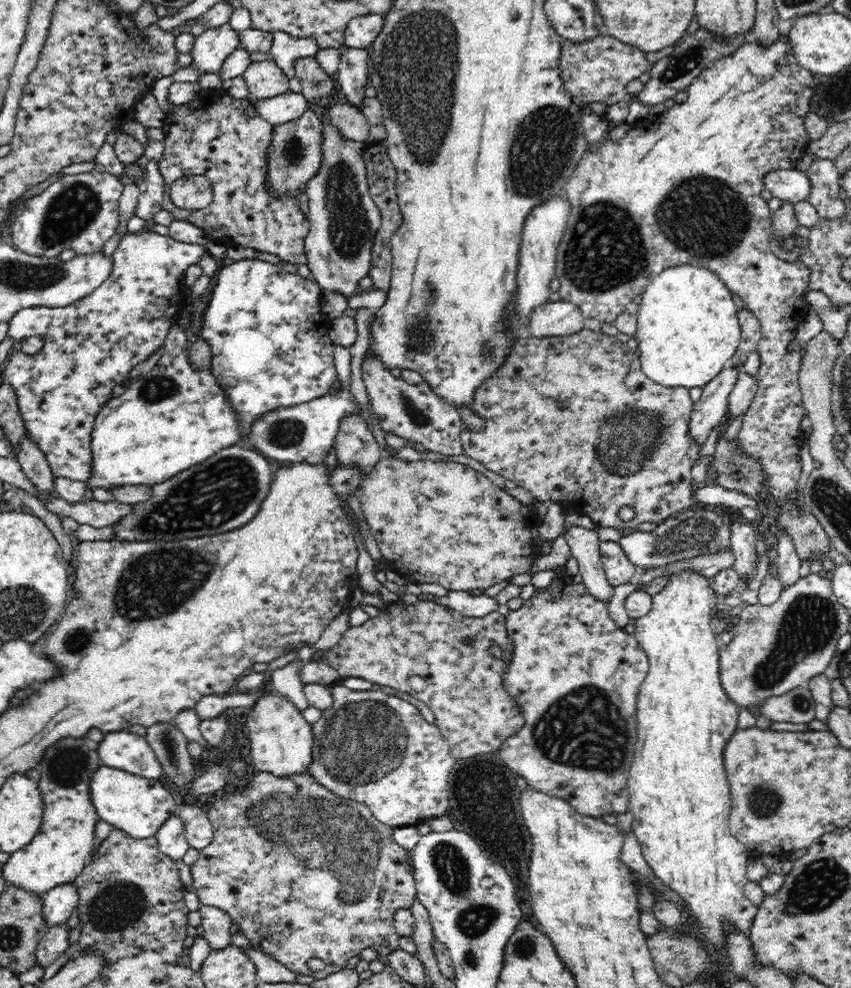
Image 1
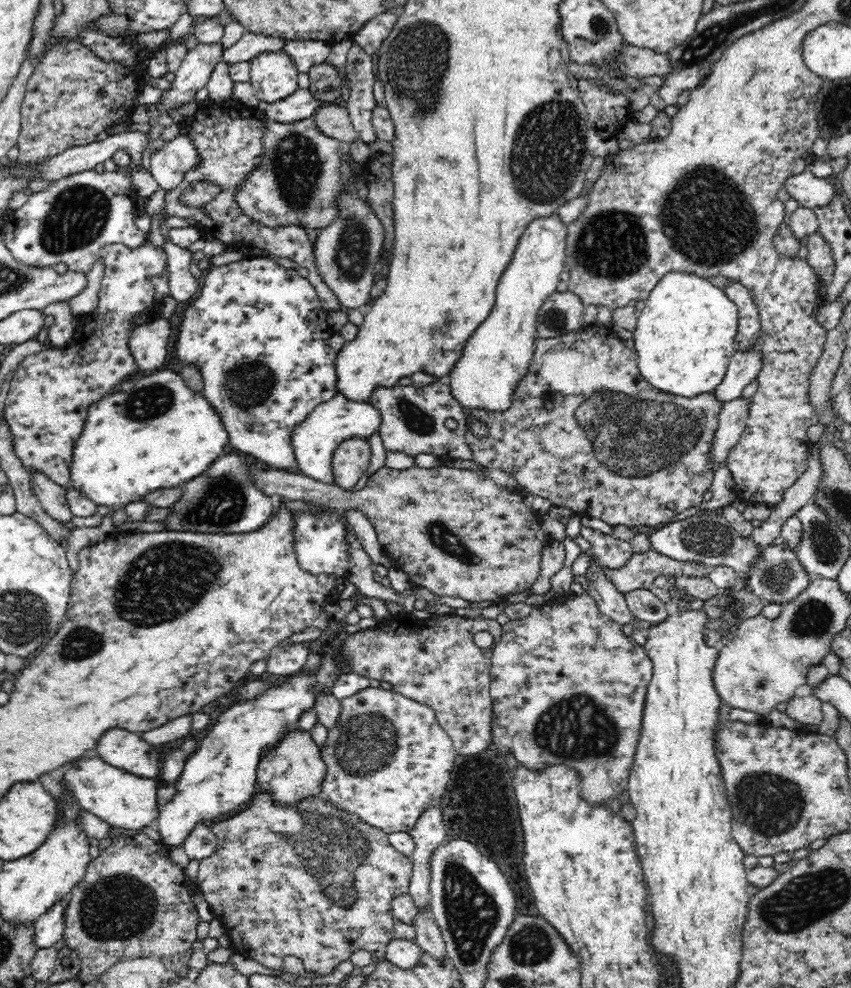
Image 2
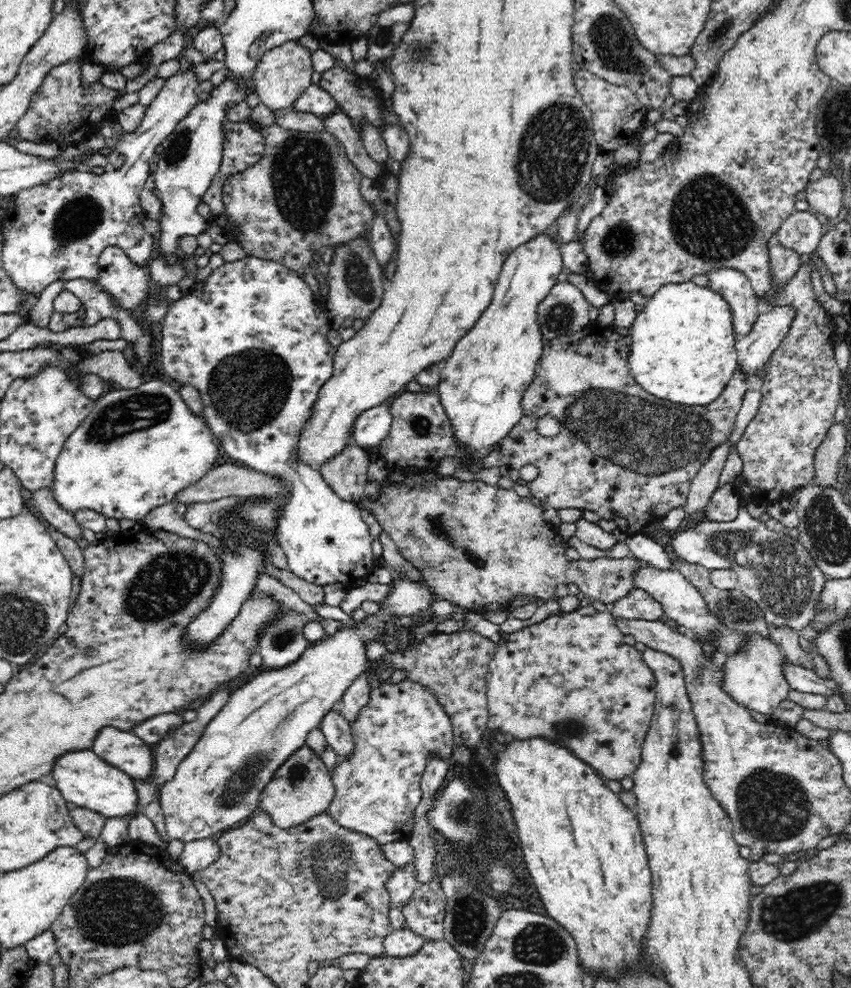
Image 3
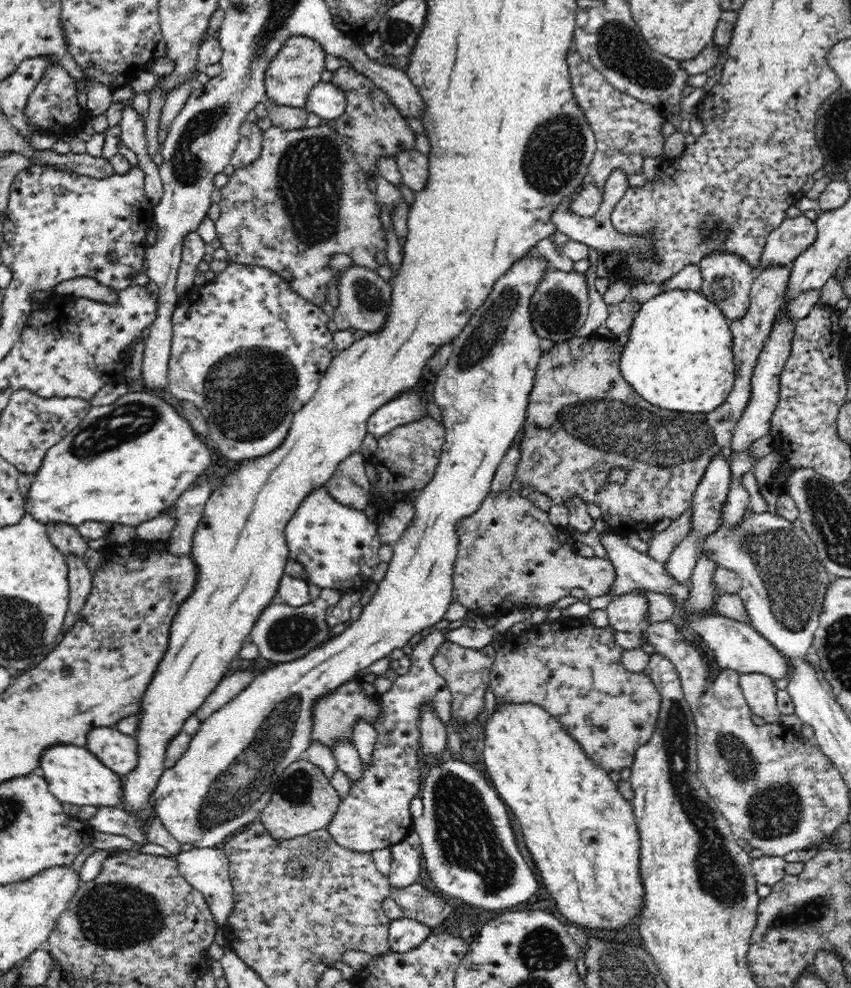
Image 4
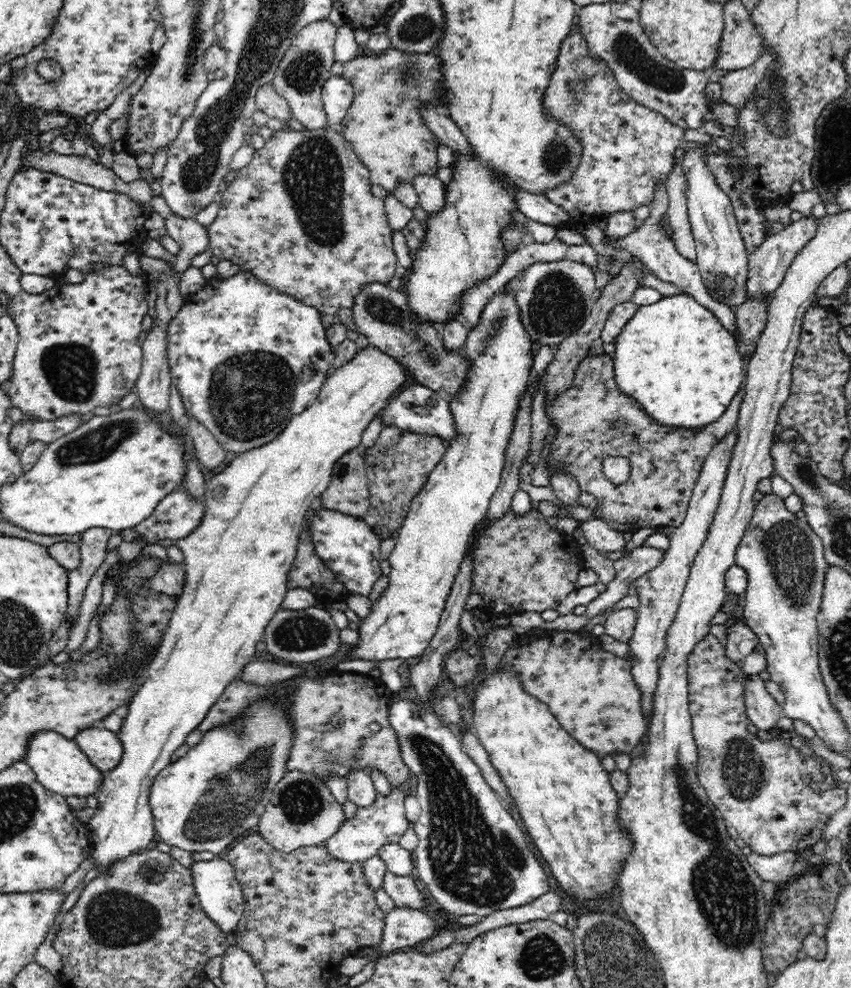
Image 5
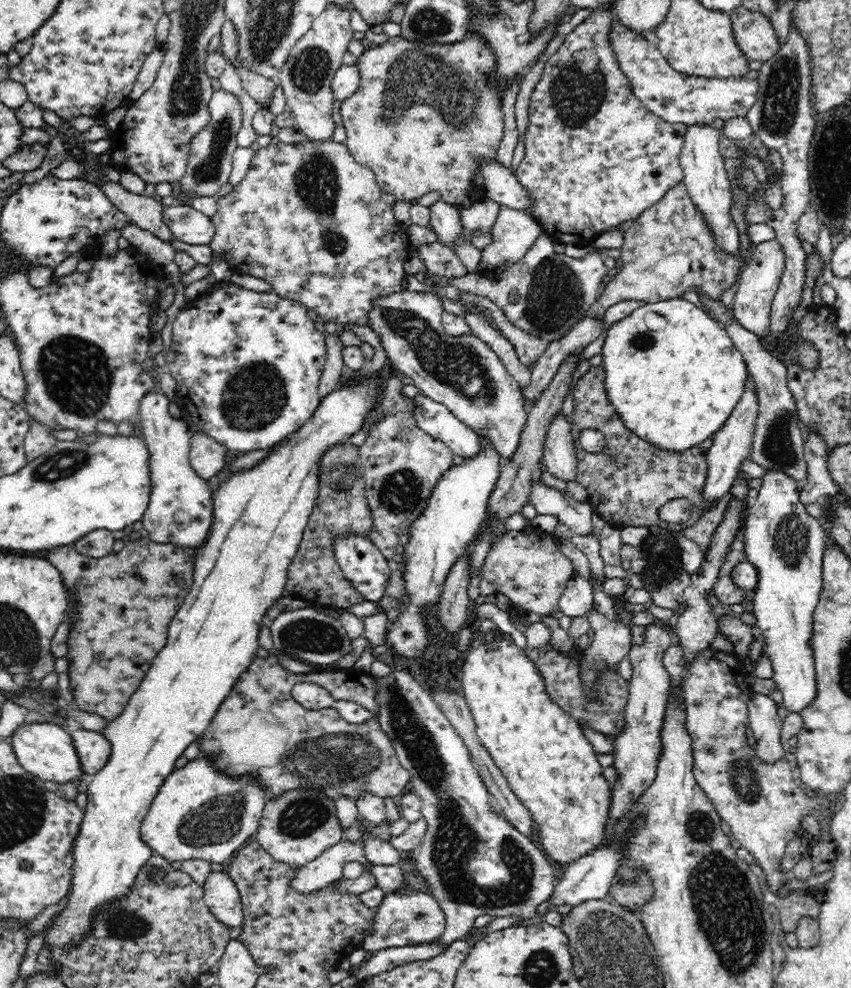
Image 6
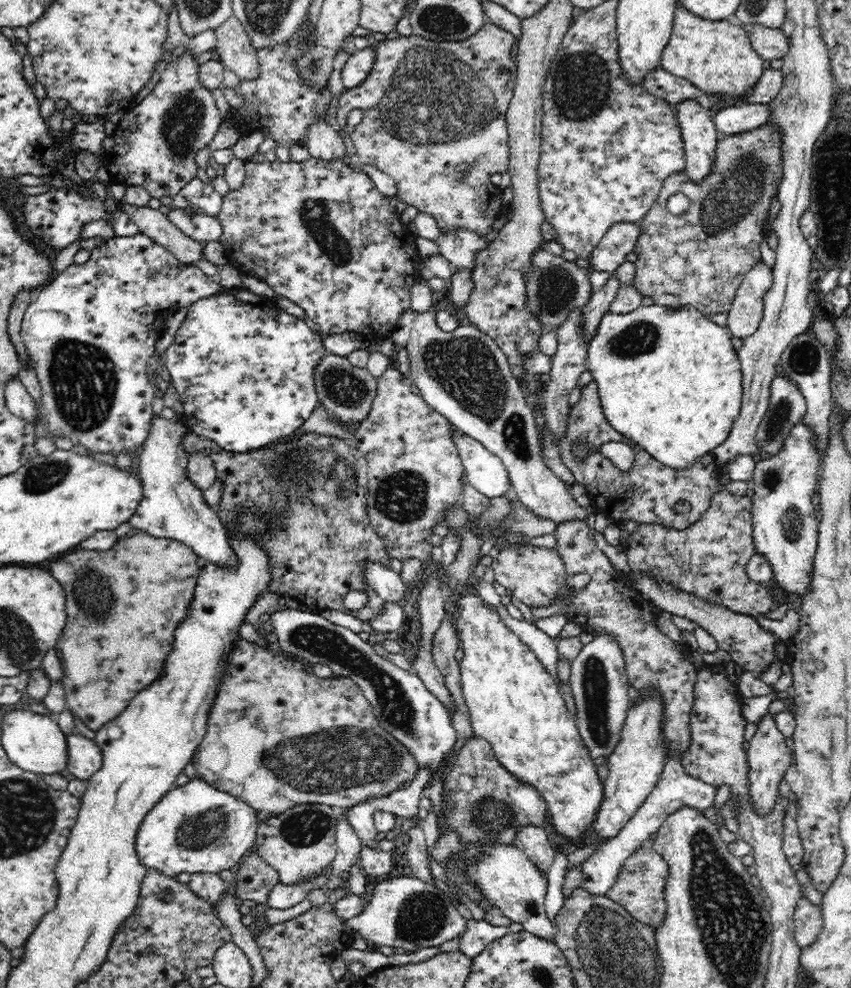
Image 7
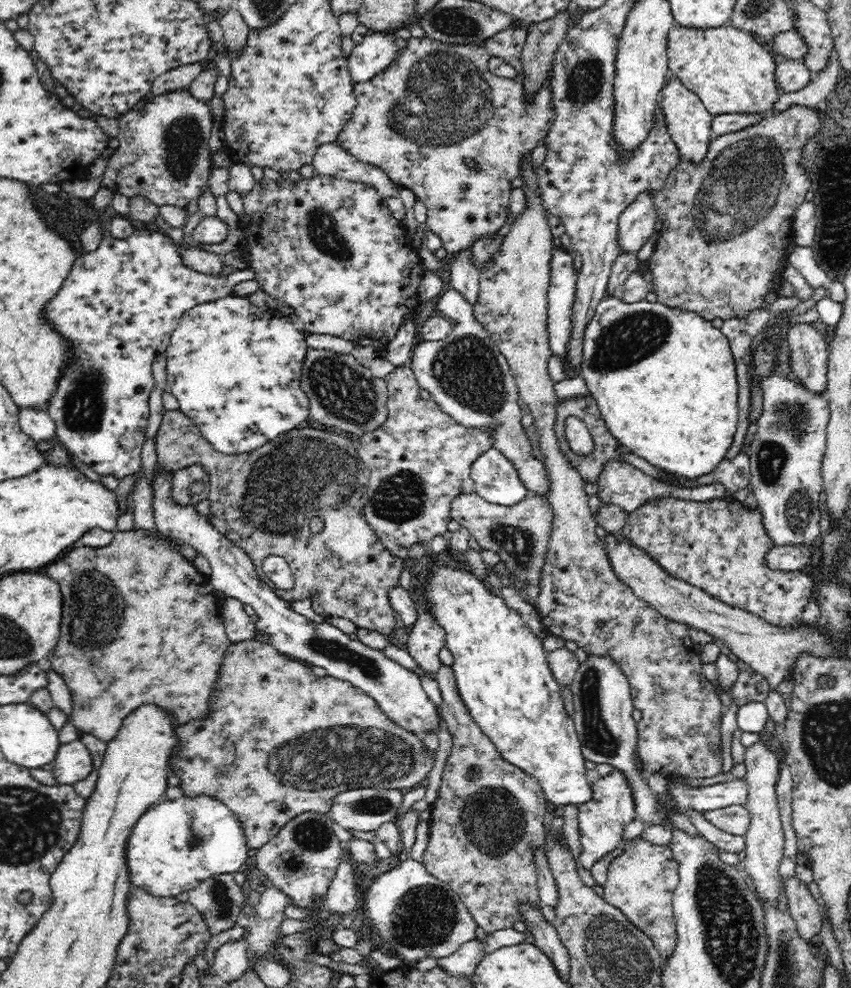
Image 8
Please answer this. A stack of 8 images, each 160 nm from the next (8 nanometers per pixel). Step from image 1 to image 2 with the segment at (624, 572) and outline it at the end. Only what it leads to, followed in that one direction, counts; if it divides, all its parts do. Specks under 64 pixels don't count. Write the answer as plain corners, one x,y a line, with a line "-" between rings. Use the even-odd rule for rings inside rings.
582,526
581,541
597,555
598,562
606,568
620,568
634,554
630,541

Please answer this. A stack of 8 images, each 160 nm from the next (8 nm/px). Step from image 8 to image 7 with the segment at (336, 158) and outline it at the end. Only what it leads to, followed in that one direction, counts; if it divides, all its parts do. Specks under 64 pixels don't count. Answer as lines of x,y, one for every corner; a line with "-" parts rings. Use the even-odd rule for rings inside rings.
322,119
311,124
305,145
312,158
322,161
343,160
346,154
342,136

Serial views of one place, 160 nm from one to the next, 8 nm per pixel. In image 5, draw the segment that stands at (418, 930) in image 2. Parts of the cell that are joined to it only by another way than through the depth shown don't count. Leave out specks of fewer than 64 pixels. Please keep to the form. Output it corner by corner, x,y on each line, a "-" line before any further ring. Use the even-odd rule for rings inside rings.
390,870
384,872
383,889
392,897
396,906
426,908
426,901
414,883
412,876
398,876

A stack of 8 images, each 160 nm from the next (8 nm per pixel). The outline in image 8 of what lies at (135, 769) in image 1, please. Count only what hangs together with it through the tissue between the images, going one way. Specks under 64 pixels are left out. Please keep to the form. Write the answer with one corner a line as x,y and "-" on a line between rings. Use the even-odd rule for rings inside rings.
79,740
61,744
52,760
50,771
60,785
75,785
92,772
92,758
88,748

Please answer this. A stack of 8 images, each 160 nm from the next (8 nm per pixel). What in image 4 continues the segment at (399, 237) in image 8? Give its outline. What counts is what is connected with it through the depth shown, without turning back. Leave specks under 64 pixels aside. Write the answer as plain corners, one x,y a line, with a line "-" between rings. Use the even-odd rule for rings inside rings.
317,125
316,127
298,128
296,130
284,130
282,127
271,126
266,132
263,132
262,152
260,156
245,165
242,170
235,170
229,175
229,180
223,188
218,190
218,203
221,208
220,216
215,224
215,238
220,241
221,247
226,250
230,258
230,262
254,265
262,268
270,269
274,273
278,273
295,293
300,297
310,301
310,303
322,307
326,301
326,293
330,286
338,286
341,274
354,265
362,266
370,271
377,273
377,270
384,264
380,264
376,255
378,252
385,252
387,249
387,240
385,237
386,226
380,220
381,205
377,201
376,193
368,189
370,178
362,171
360,165
356,162
351,148
344,142
339,135
337,129
328,125
-
336,254
347,254
351,258
351,263
344,270
335,270
330,265
330,260

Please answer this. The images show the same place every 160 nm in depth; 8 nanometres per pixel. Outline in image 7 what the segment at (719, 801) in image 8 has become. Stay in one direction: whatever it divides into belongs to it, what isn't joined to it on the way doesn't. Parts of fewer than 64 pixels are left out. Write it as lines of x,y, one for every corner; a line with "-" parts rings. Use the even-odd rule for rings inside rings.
668,759
664,768
662,768
662,774
656,787
650,792
636,815
614,838
605,840
604,846
598,848
594,856
582,863
582,870
587,879
581,887
592,894
606,895
607,890
610,890
612,884
616,882
622,864
632,853
647,845
648,838
654,836
670,814
676,812
676,810
682,810
684,807
703,812
714,806
717,791
718,788
714,785
704,783
703,780
686,774
684,767
682,768
682,763
678,759

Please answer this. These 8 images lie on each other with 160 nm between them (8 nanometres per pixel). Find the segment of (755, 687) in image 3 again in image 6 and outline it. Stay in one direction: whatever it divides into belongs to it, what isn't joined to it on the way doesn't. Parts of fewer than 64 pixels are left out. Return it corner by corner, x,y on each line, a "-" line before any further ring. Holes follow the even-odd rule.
751,693
748,703
749,727
752,728
755,738
754,754
762,763
773,765
775,762
784,760
786,750
782,747
780,741
780,730
782,728
782,719
776,710
778,703
769,696
762,693

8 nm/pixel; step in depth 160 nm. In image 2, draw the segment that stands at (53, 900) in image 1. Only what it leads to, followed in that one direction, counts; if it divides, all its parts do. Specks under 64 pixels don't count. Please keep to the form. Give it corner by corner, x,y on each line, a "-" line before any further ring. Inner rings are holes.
67,898
59,900
44,913
44,916
36,920
34,936
32,936
36,950
53,947
58,940
62,939
65,930
66,905

